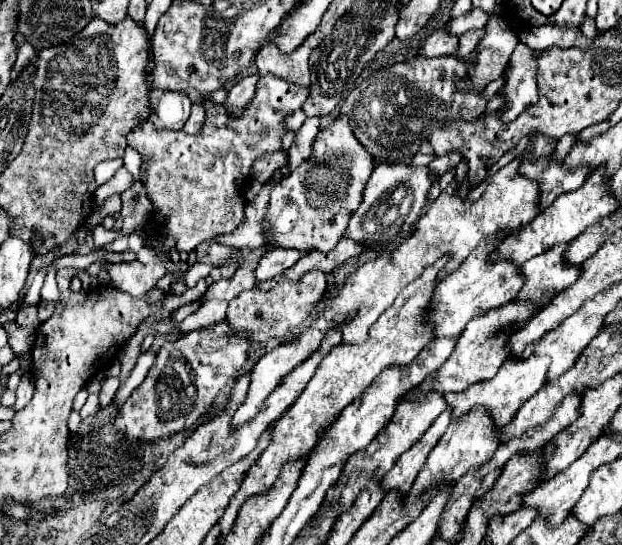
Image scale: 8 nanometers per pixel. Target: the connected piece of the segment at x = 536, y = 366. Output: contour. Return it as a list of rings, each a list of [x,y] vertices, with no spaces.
[[[531,355],[529,359],[509,357],[493,379],[473,383],[469,389],[461,393],[445,393],[443,397],[447,401],[447,407],[451,409],[451,423],[457,423],[473,407],[481,407],[481,409],[487,409],[495,427],[507,425],[507,421],[517,413],[517,409],[545,385],[547,367],[549,367],[549,357],[541,357],[541,355]]]

